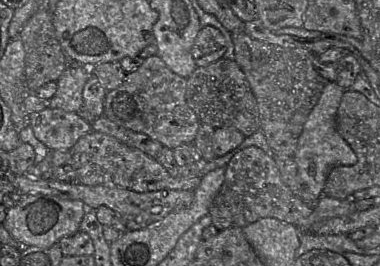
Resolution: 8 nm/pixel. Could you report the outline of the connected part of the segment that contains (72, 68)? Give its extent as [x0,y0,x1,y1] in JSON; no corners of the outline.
[48,63,92,112]

